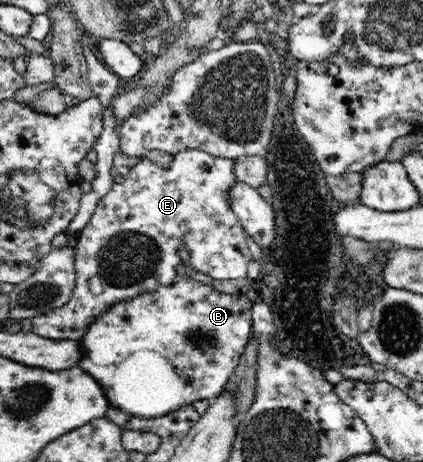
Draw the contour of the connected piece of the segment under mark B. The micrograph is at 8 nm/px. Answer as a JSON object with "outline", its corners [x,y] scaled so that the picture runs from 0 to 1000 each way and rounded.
{"outline":[[[452,602],[378,619],[359,634],[272,658],[220,693],[215,710],[191,732],[201,771],[182,792],[236,829],[260,881],[333,905],[376,905],[468,866],[501,870],[551,814],[579,747],[598,727],[598,654],[593,639],[522,634],[504,617],[480,617]]]}

